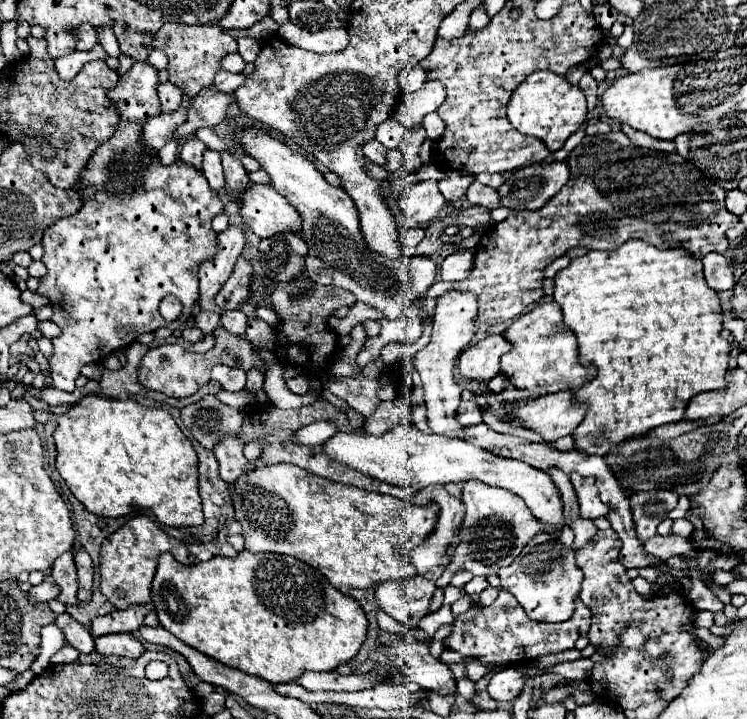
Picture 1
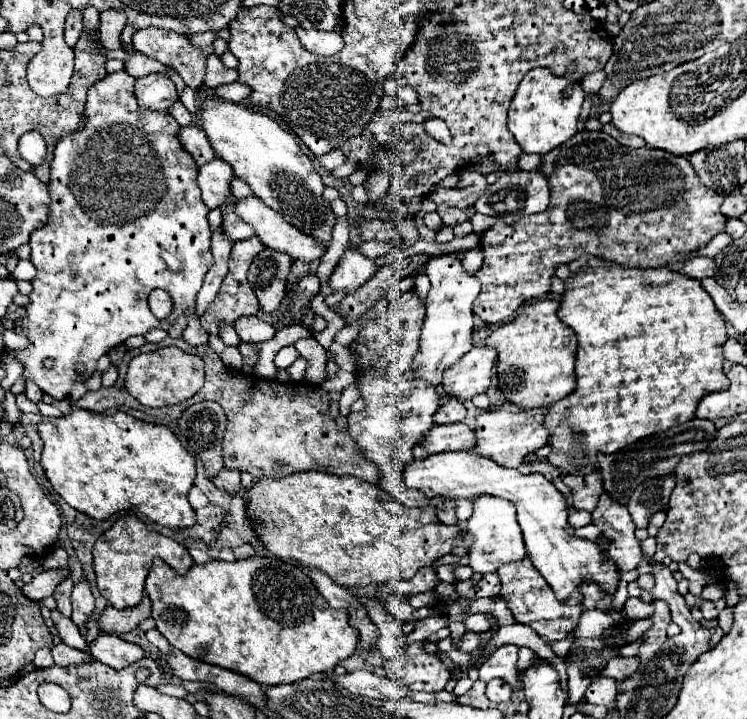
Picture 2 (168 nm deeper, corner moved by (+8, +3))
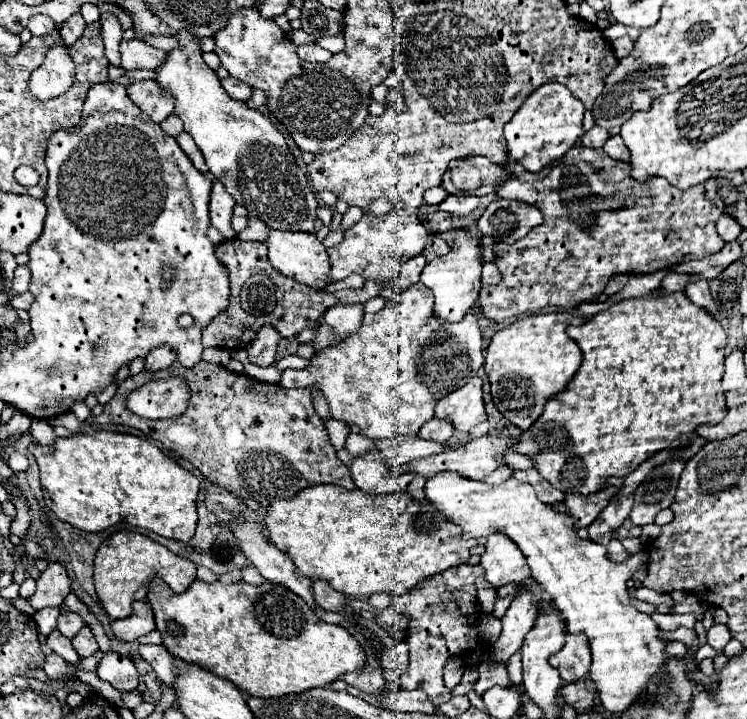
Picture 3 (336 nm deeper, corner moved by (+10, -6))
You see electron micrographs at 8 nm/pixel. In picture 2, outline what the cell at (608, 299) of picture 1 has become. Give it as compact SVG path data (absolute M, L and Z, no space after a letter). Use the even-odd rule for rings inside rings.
M614 266L614 268L608 268L608 270L606 268L598 268L596 272L580 270L566 284L566 288L568 290L564 292L564 300L562 300L562 306L558 310L558 318L564 324L568 324L576 332L576 336L578 336L576 390L572 394L568 394L566 398L558 400L554 406L550 406L548 412L546 412L546 418L544 418L544 426L550 430L550 442L548 444L552 446L552 452L548 454L548 460L550 460L550 464L554 468L562 468L562 472L566 472L566 474L590 474L594 470L594 462L596 462L598 454L614 454L614 452L622 450L624 446L628 446L630 442L636 442L636 440L646 438L650 434L656 434L656 432L662 432L662 430L668 430L672 426L678 426L682 422L692 420L694 414L696 414L698 402L706 394L720 392L720 390L726 390L730 386L728 378L722 372L722 362L724 362L722 346L728 340L726 324L724 324L722 314L716 310L712 298L700 286L698 280L682 276L682 274L676 274L674 270L668 270L668 268L648 268L648 270L642 270L642 268L620 268L620 266ZM560 424L568 424L572 428L572 432L552 432Z

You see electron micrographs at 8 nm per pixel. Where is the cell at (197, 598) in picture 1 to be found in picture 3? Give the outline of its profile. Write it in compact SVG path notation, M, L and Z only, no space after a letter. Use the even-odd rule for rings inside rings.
M160 577L148 587L148 603L152 605L156 629L162 635L162 645L180 661L216 673L232 681L240 691L252 697L282 697L302 693L312 687L324 687L348 671L364 667L366 655L360 643L340 625L324 623L294 591L272 581L262 585L238 583L206 583L196 579L184 593L174 593Z

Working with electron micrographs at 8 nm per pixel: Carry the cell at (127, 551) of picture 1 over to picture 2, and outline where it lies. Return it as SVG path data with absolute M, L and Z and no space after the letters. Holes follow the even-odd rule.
M134 514L120 516L102 538L94 544L94 570L96 570L96 584L100 594L110 602L114 608L132 608L142 600L144 594L144 580L148 576L148 570L154 562L154 558L164 560L170 568L174 568L178 574L186 574L192 566L190 552L180 546L178 542L148 530L142 520L138 520Z

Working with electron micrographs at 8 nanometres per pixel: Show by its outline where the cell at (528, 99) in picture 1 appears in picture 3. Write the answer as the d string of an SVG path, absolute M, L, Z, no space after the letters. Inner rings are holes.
M560 83L540 85L516 111L514 119L506 123L504 135L508 141L508 155L528 171L540 171L550 161L560 159L584 133L582 129L584 105Z

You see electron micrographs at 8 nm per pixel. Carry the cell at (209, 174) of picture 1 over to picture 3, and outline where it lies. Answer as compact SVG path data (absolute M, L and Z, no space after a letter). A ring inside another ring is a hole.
M214 179L212 193L210 193L210 219L212 219L212 225L222 233L224 239L236 239L236 231L230 225L234 205L236 203L232 195L224 189L224 185L218 179Z

